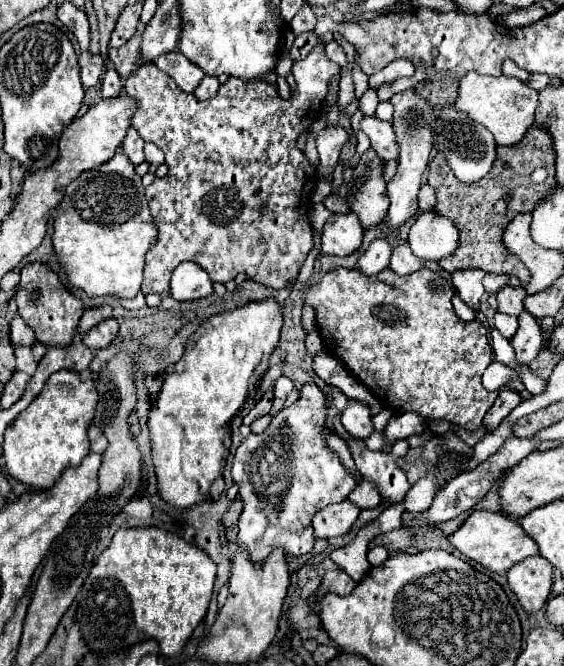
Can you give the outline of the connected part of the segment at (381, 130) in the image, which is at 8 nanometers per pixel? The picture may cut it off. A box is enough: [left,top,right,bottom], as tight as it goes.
[361,117,399,159]

